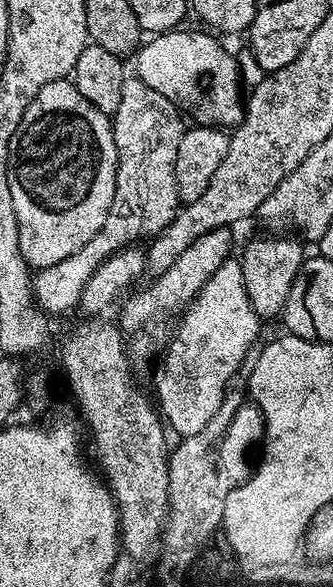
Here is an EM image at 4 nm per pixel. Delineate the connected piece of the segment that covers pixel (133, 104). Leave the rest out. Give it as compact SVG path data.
M125 76L118 111L112 114L117 156L114 200L101 230L86 246L80 247L74 255L67 256L61 263L35 272L33 296L37 305L46 313L55 315L72 307L74 309L80 302L90 276L94 275L102 262L128 245L162 233L176 217L180 200L174 166L177 163L178 143L186 128L186 122L177 108L179 106L174 101L142 83L140 77Z

